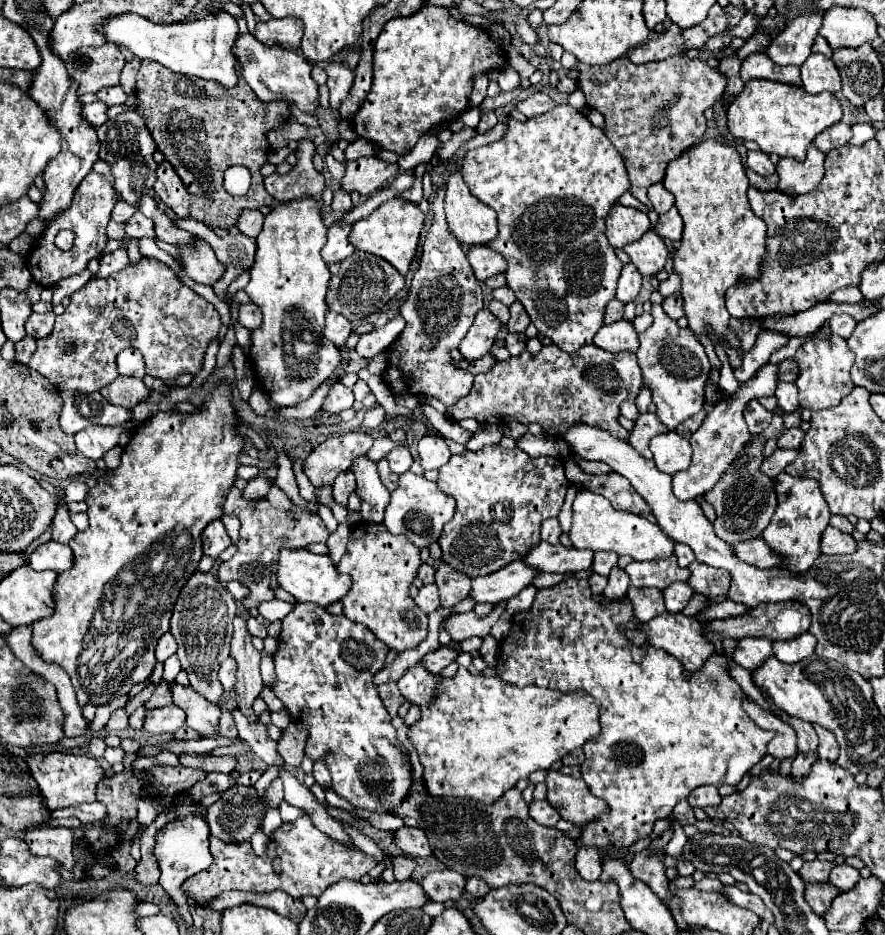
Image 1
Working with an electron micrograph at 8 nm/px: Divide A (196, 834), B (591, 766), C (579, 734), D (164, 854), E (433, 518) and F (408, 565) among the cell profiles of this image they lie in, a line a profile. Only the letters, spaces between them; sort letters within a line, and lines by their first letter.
A D
B
C
E
F

